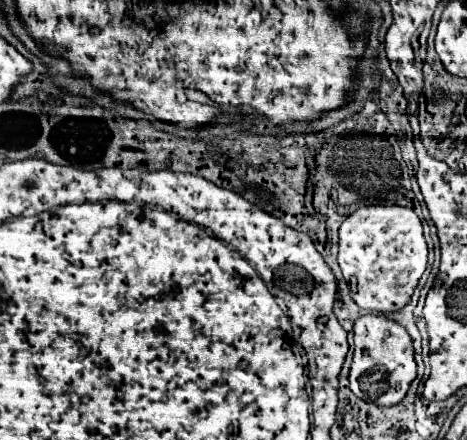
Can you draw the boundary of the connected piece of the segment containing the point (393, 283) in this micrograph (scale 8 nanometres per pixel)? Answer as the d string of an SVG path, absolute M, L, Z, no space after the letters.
M362 206L342 222L338 236L338 264L350 286L352 300L374 312L404 308L426 270L428 256L416 212L402 206Z

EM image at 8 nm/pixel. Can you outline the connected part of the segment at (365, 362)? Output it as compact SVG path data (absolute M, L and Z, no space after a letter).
M366 314L354 322L354 360L350 366L350 390L376 406L394 406L398 404L406 392L410 382L416 378L416 362L414 362L414 346L410 334L394 320L380 314Z

